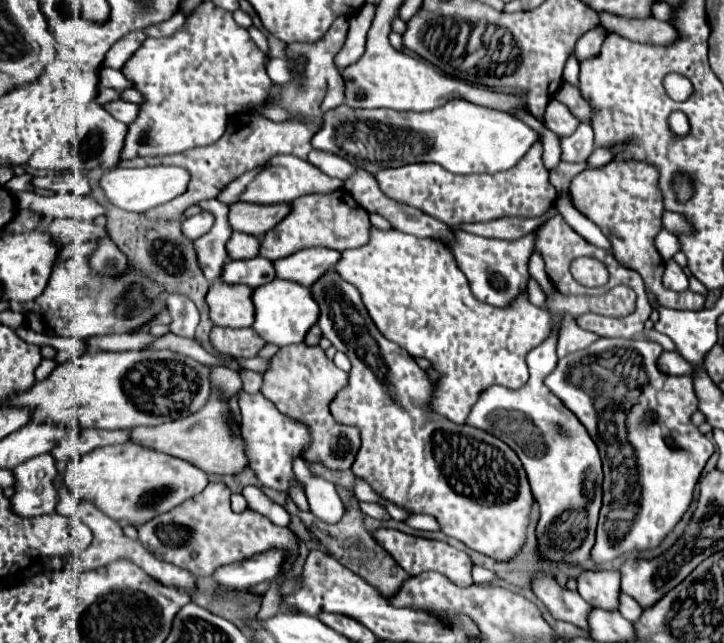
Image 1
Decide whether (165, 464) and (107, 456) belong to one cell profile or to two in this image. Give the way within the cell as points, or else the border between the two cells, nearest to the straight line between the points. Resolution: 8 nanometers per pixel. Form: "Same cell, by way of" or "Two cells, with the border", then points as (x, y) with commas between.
Same cell, by way of (135, 466)

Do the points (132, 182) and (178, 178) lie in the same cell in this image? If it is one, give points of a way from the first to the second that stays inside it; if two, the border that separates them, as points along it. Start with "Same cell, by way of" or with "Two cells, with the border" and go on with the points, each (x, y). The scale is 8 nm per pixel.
Same cell, by way of (156, 181)

